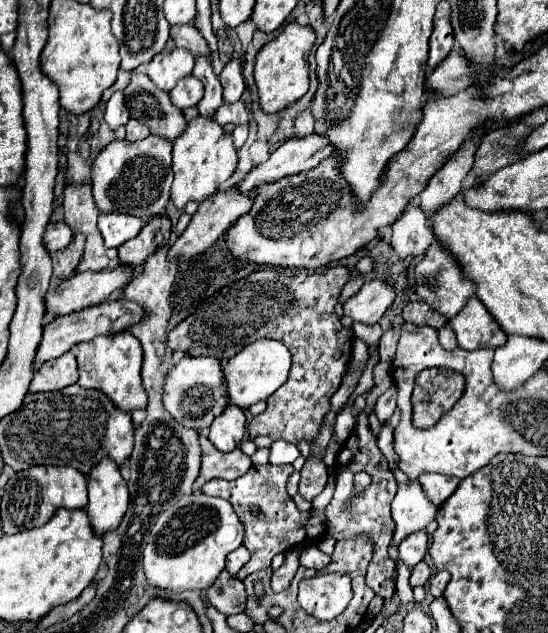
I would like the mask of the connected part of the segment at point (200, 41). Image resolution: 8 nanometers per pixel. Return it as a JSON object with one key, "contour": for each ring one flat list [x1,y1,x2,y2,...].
{"contour":[[192,24,172,26,170,28,170,38,174,40,174,44,178,48,188,48,194,56,198,56,202,52,204,52,204,56,210,56,210,50,208,50,206,40,202,38,202,34]]}

